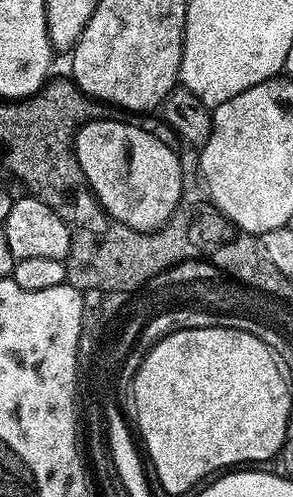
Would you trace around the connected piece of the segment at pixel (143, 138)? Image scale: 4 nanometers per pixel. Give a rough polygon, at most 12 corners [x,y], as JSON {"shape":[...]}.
{"shape":[[127,119],[88,120],[74,151],[105,211],[139,232],[172,217],[184,164]]}

